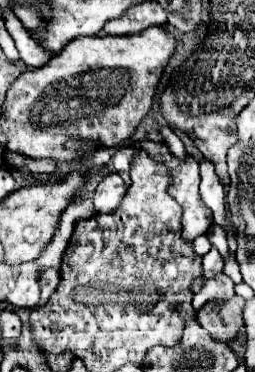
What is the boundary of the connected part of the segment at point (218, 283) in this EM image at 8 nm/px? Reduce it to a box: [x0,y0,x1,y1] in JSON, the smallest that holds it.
[192,272,234,309]

